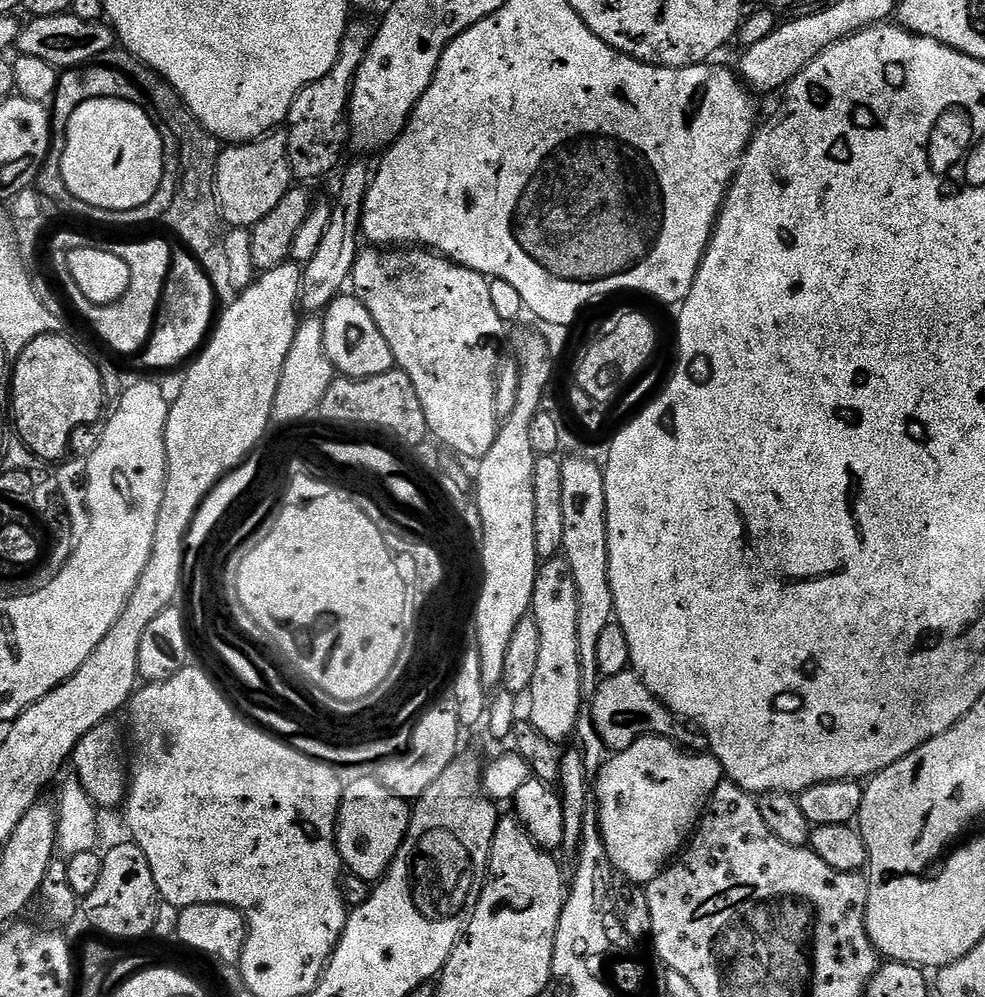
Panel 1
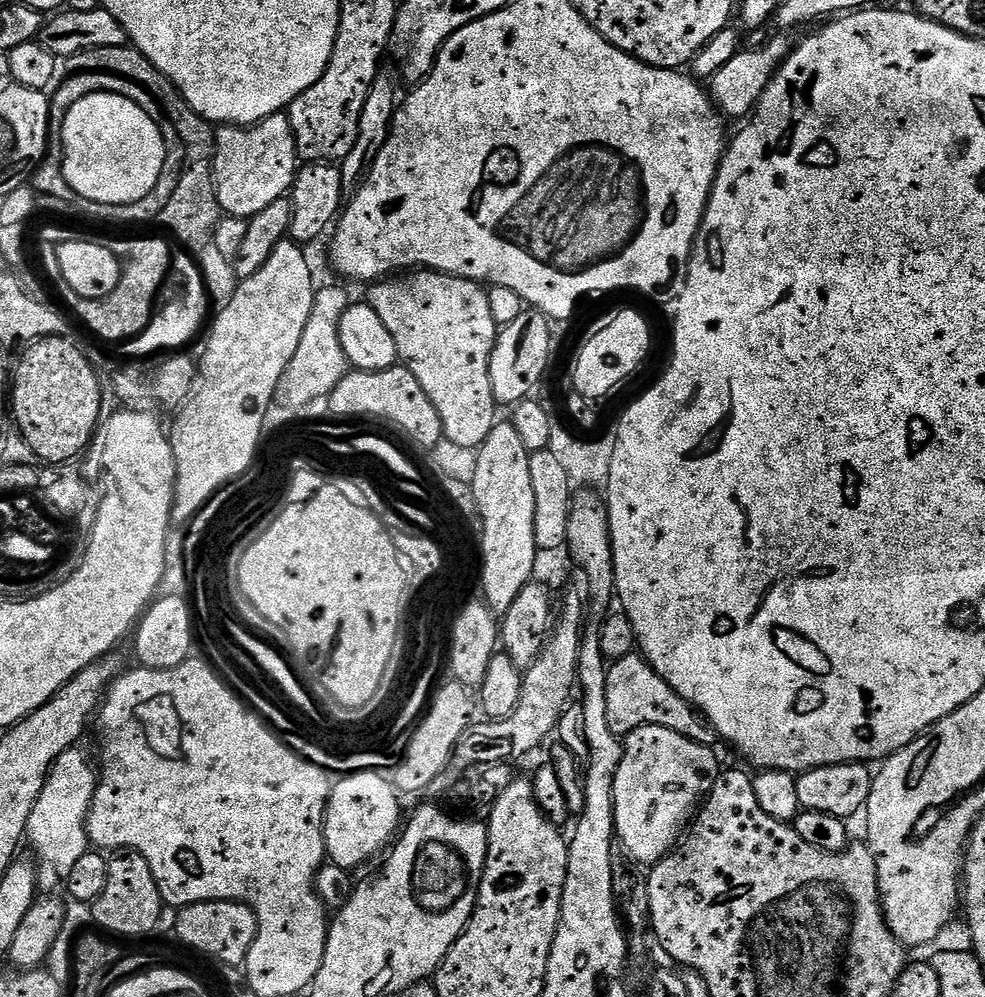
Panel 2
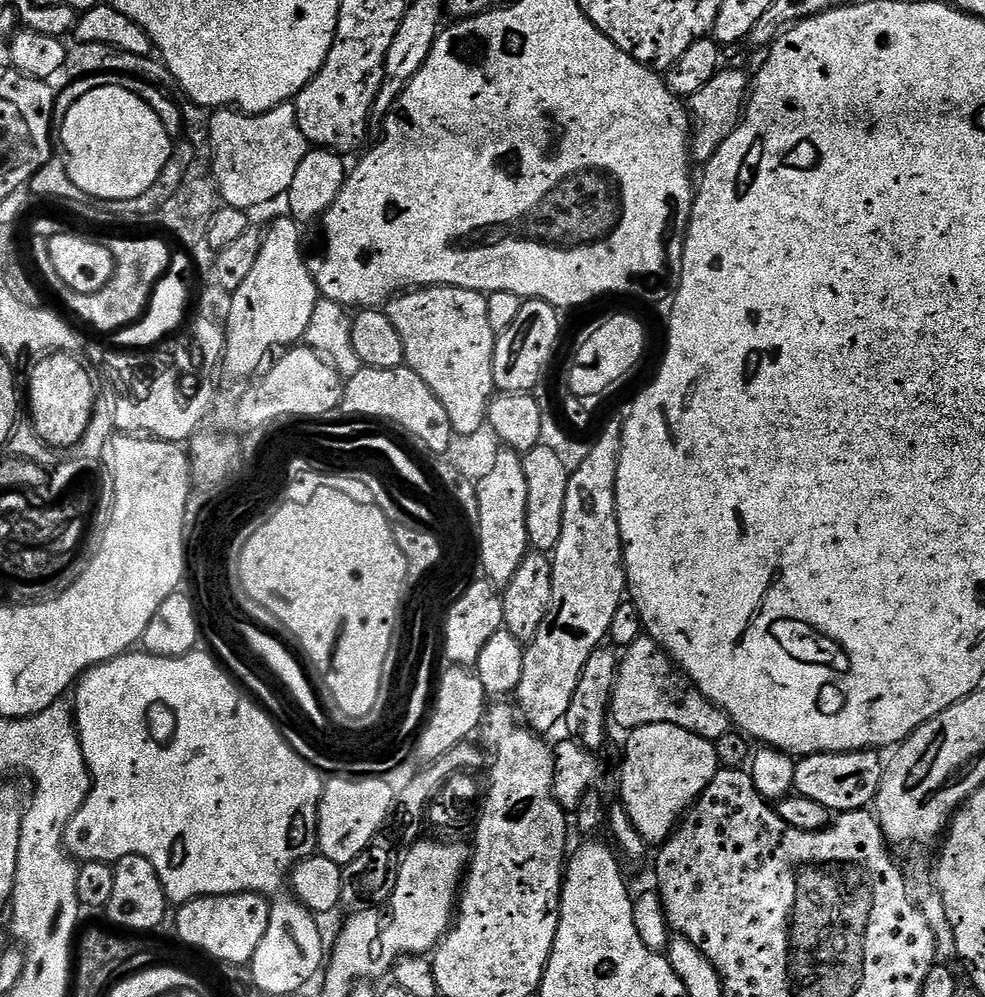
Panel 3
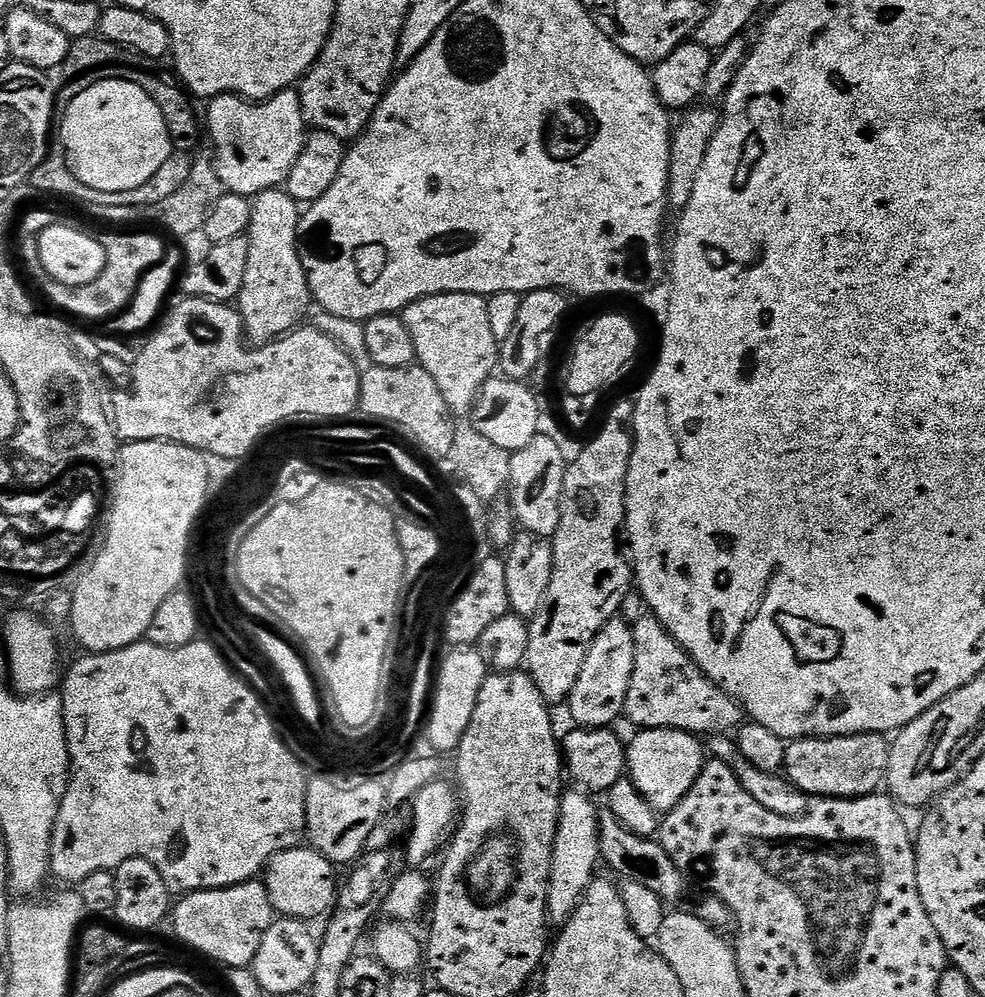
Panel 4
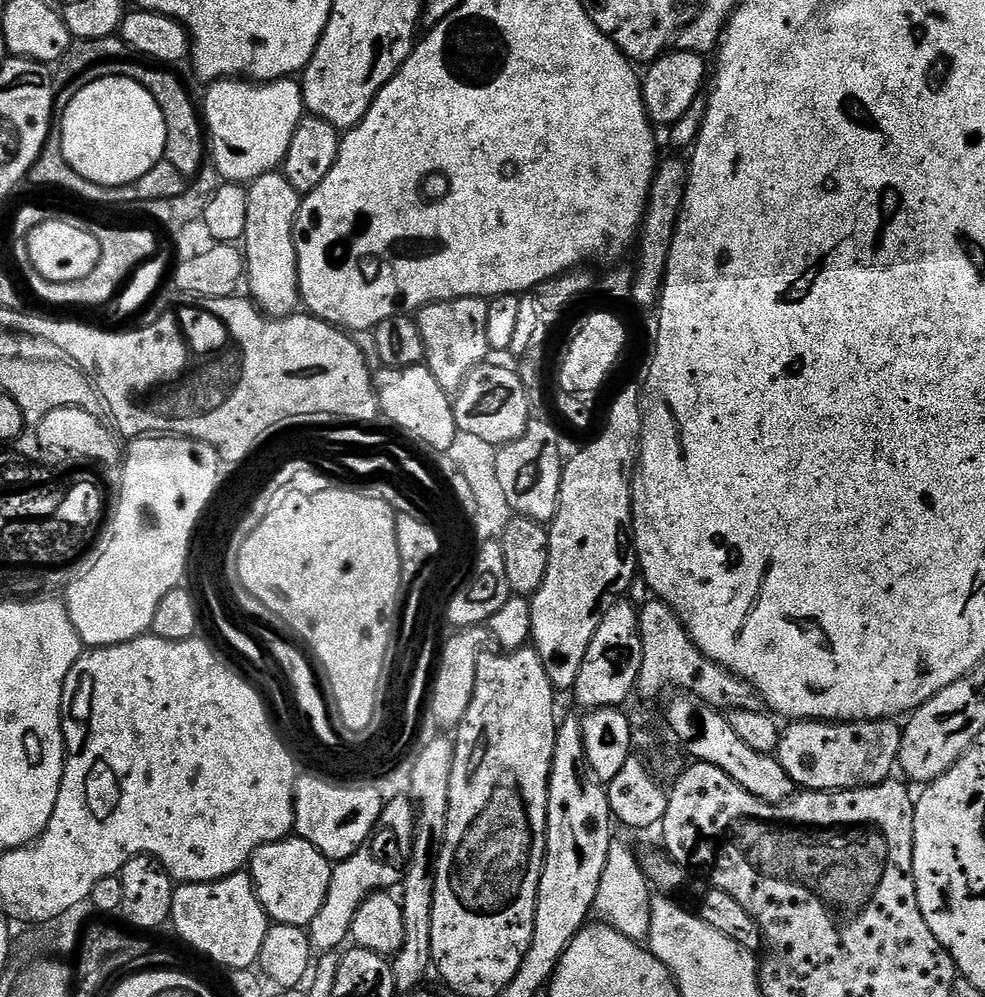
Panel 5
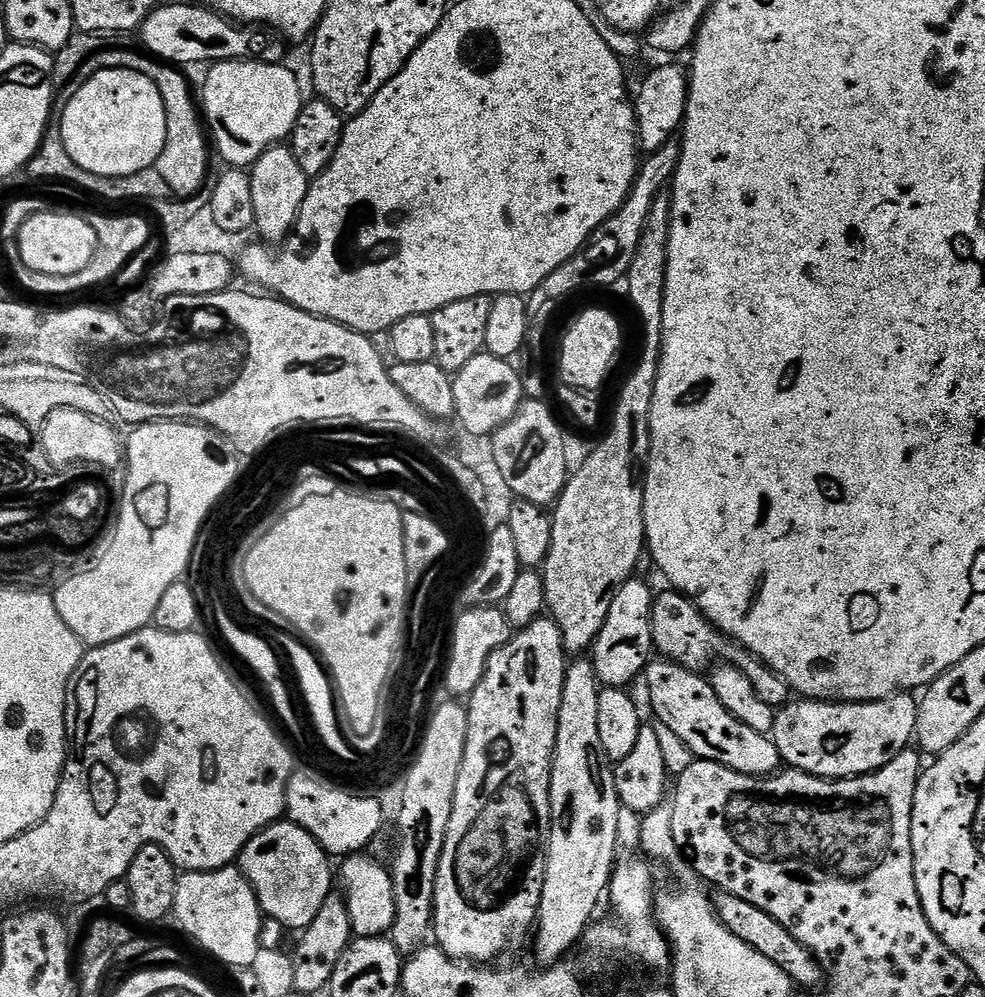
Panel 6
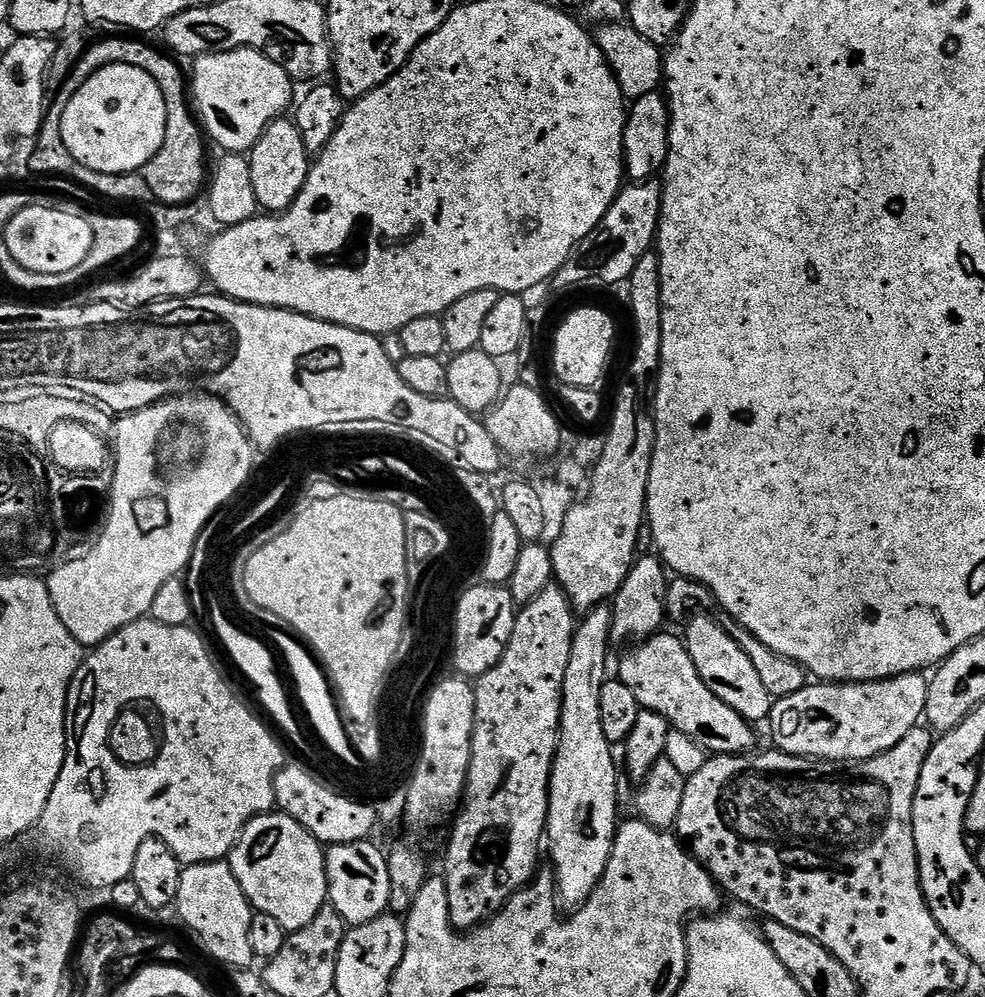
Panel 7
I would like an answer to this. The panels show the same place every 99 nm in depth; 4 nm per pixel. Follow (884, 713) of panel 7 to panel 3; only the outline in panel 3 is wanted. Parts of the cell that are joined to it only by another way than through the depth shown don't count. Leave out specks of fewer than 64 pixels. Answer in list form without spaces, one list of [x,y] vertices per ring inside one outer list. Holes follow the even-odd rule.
[[[876,750],[866,752],[823,752],[813,756],[805,756],[796,765],[795,791],[799,795],[810,798],[810,802],[819,802],[833,814],[847,814],[867,809],[875,801],[880,792],[880,784],[884,781],[885,761],[880,761],[881,753]]]

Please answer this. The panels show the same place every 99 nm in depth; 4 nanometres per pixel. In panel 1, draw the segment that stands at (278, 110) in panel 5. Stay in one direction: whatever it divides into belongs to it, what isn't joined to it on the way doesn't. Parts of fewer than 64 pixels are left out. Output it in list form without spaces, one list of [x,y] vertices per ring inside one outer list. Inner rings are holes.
[[[283,131],[270,132],[248,144],[225,147],[216,163],[216,197],[223,223],[233,228],[251,229],[282,202],[293,184],[292,167],[288,164],[288,138]]]

